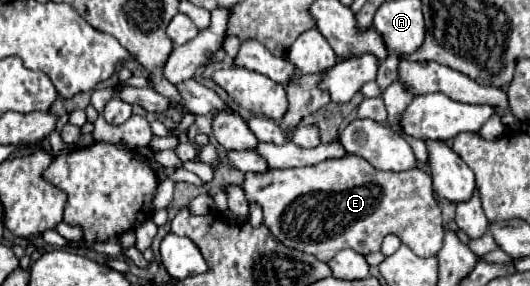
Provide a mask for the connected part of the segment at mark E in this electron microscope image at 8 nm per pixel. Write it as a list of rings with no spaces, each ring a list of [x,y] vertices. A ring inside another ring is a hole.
[[[347,154],[343,158],[337,158],[337,160],[325,160],[317,166],[307,166],[307,168],[287,168],[287,170],[267,170],[263,174],[245,174],[245,182],[241,184],[243,190],[245,190],[245,196],[249,202],[257,202],[261,208],[263,208],[263,222],[267,224],[267,228],[271,230],[271,234],[281,240],[285,246],[289,248],[295,248],[295,250],[301,250],[301,252],[307,252],[307,254],[313,254],[317,256],[321,262],[329,262],[337,252],[345,250],[345,248],[351,248],[363,256],[371,254],[371,252],[379,252],[381,250],[381,242],[387,234],[395,234],[401,238],[403,244],[407,244],[417,256],[421,258],[429,258],[429,256],[435,256],[441,246],[443,246],[443,224],[441,224],[441,208],[435,200],[435,194],[433,194],[433,184],[431,184],[431,176],[419,168],[413,168],[413,170],[407,170],[407,172],[381,172],[381,170],[375,170],[367,160],[355,156],[355,154]]]

